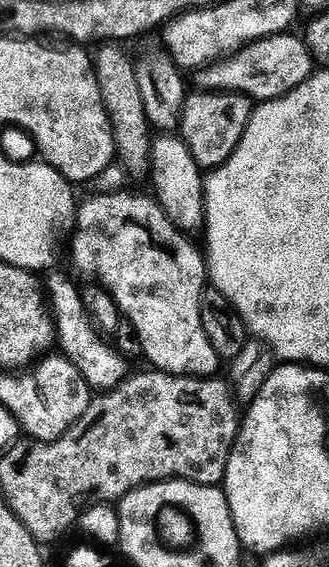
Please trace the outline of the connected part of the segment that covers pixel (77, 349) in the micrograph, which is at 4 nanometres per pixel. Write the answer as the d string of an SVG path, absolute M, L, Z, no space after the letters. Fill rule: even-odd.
M51 275L48 280L48 300L52 305L52 315L60 329L60 348L68 357L69 363L75 368L79 368L82 377L91 389L97 390L102 394L109 394L127 379L126 360L120 353L114 352L110 344L105 344L103 333L94 327L84 302L79 285L74 285L66 276ZM63 332L63 336L62 336Z

